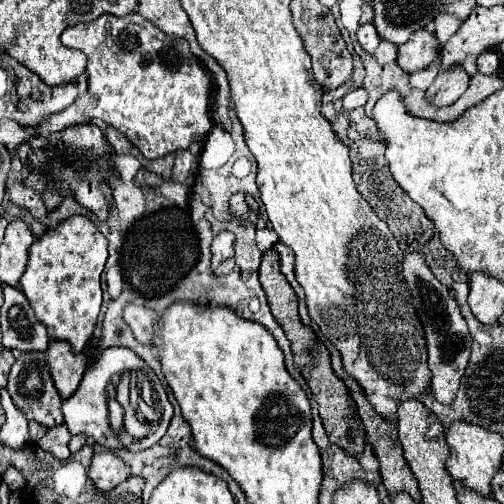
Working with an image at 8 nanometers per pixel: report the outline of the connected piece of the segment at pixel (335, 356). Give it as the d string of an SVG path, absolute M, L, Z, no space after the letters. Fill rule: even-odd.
M325 344L325 346L327 346L327 350L329 350L329 354L331 354L331 368L333 368L333 372L345 382L347 390L351 392L351 398L353 398L355 404L357 404L359 418L361 418L361 422L363 422L363 426L365 426L367 442L373 446L373 452L375 452L375 456L377 456L377 460L379 460L379 464L381 464L383 486L387 488L389 494L407 492L415 502L421 502L421 492L419 492L419 488L417 488L417 480L415 480L413 472L409 470L409 466L407 466L407 462L405 462L405 458L403 458L403 452L401 452L401 444L399 444L399 438L397 438L397 426L393 426L391 422L387 422L383 416L379 416L379 414L373 410L373 406L367 402L367 398L365 398L363 390L359 388L359 384L343 370L343 366L341 366L341 356L339 356L339 352L335 350L335 346L333 346L333 344Z

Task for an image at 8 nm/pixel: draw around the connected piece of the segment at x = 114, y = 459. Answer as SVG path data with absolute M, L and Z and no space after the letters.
M95 452L89 468L89 478L99 490L111 490L131 476L127 464L113 452Z

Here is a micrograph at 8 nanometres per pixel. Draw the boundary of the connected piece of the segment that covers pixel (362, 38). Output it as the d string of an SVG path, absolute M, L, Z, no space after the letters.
M363 24L363 26L357 30L357 40L359 40L361 48L363 48L367 54L373 54L375 48L379 46L379 42L381 42L373 24Z

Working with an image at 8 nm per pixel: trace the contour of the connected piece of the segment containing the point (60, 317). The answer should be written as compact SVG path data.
M71 216L53 230L47 230L29 248L21 290L27 296L39 322L47 326L51 340L65 340L75 354L83 352L97 324L103 291L99 276L107 262L107 238L85 216Z

